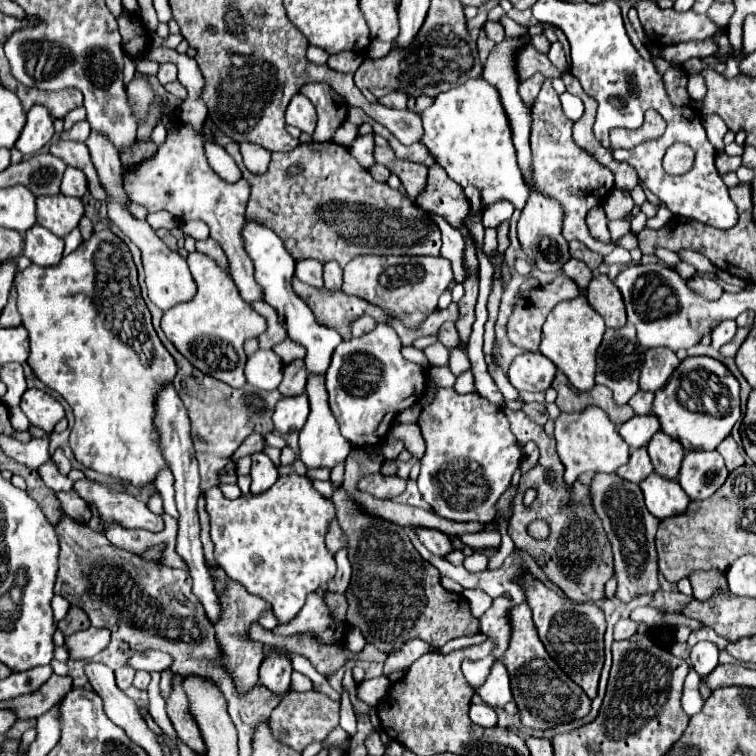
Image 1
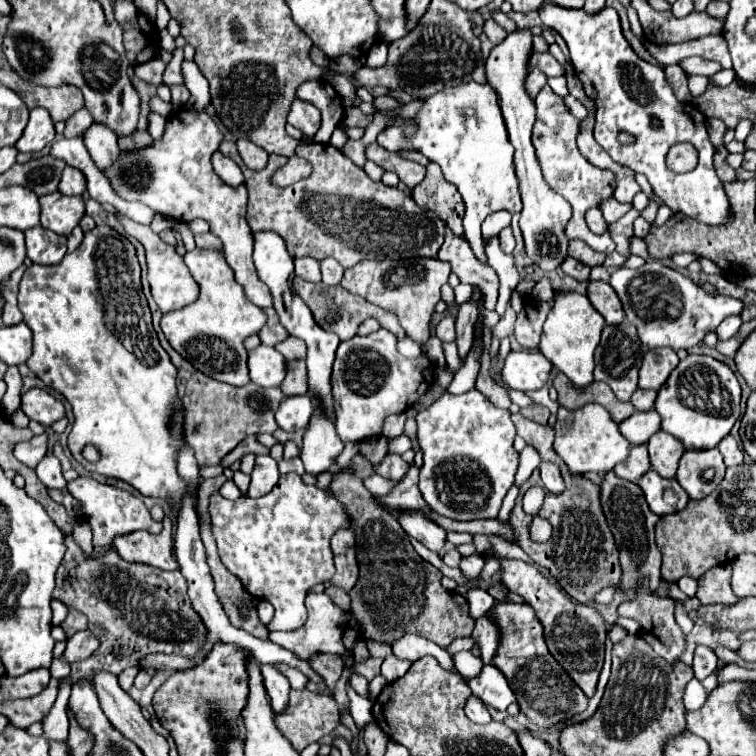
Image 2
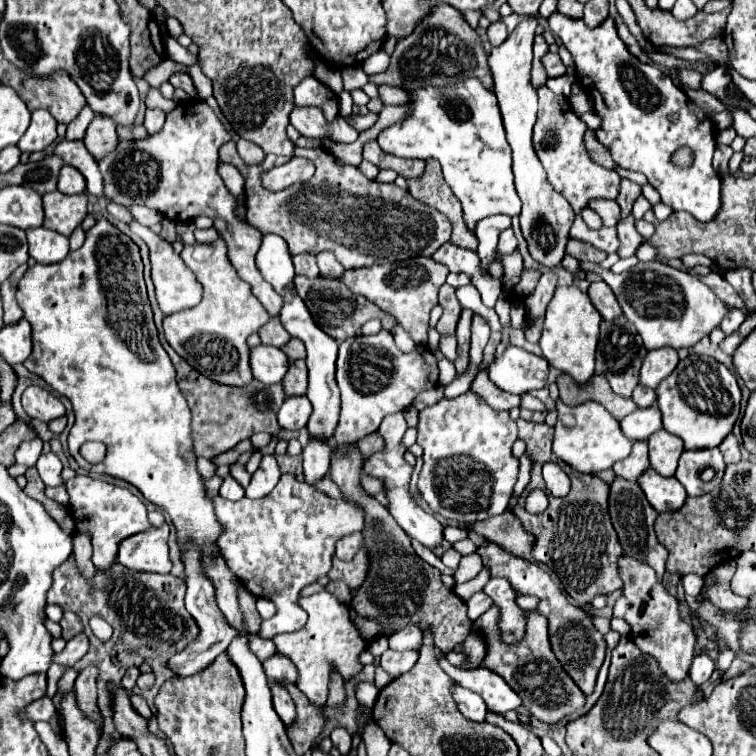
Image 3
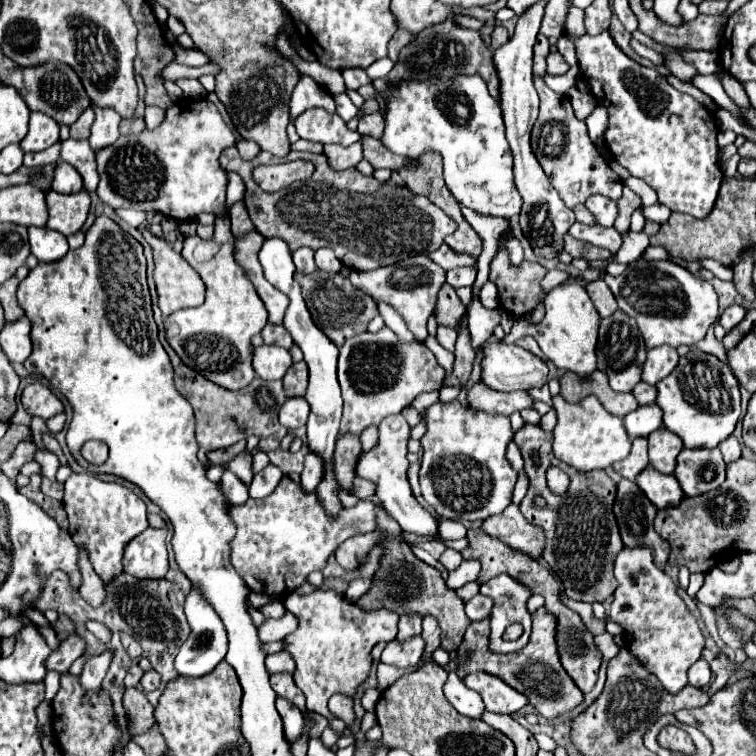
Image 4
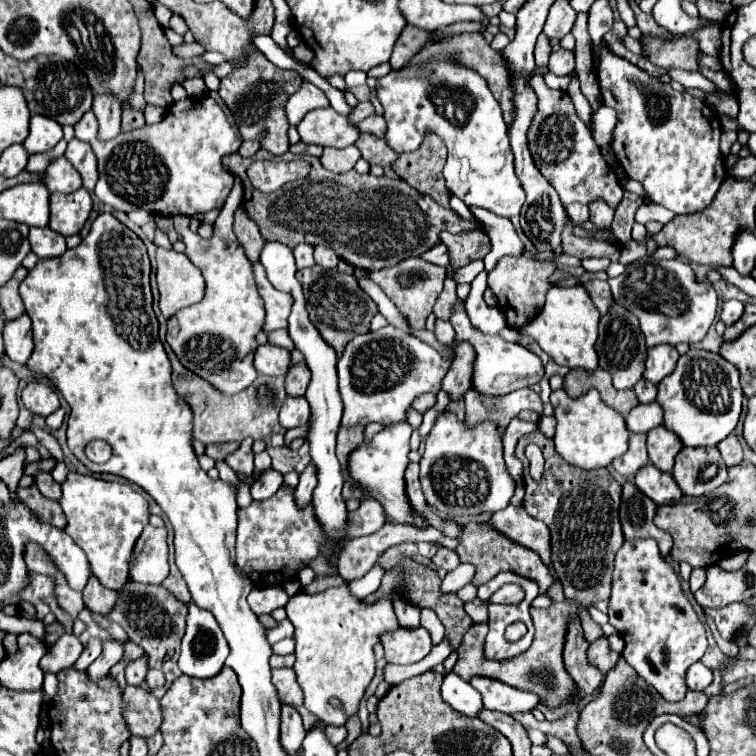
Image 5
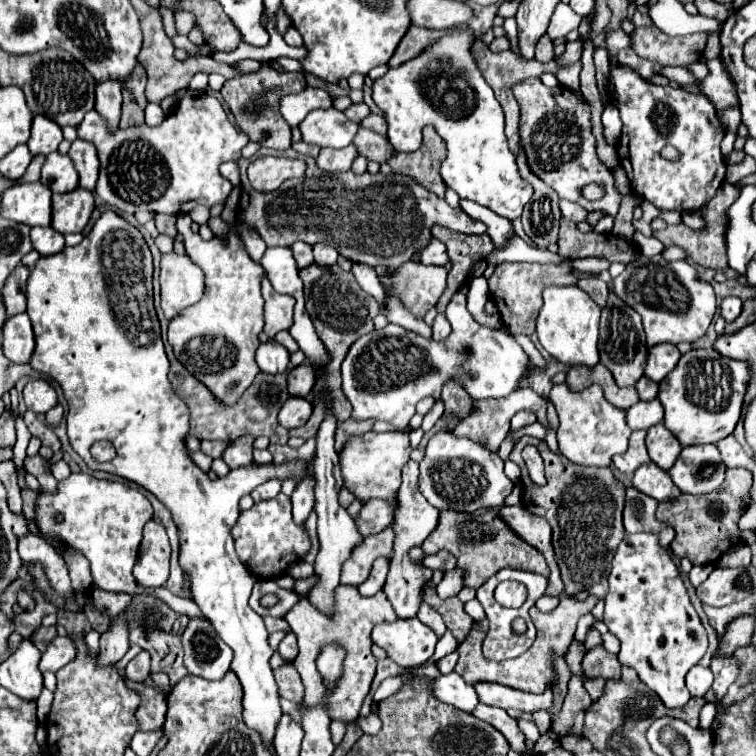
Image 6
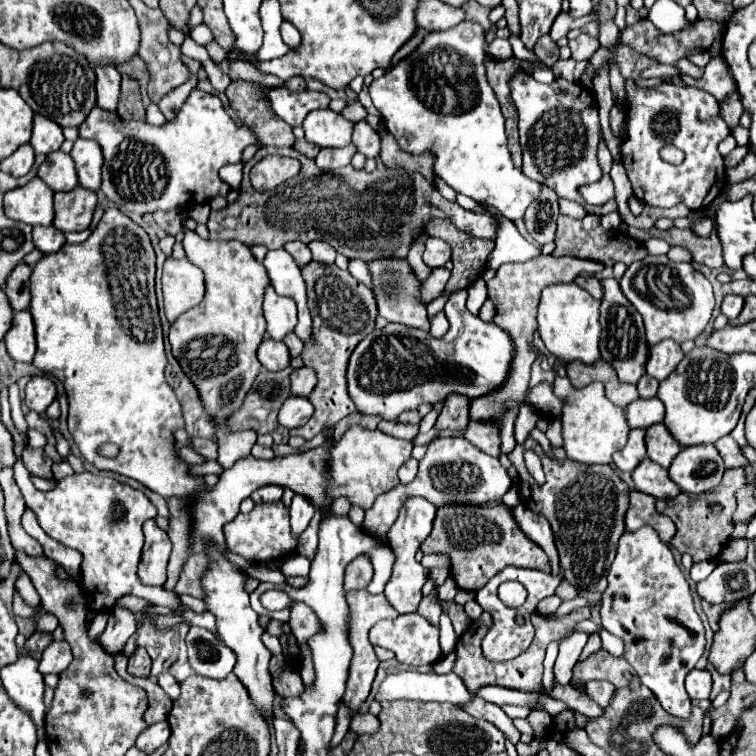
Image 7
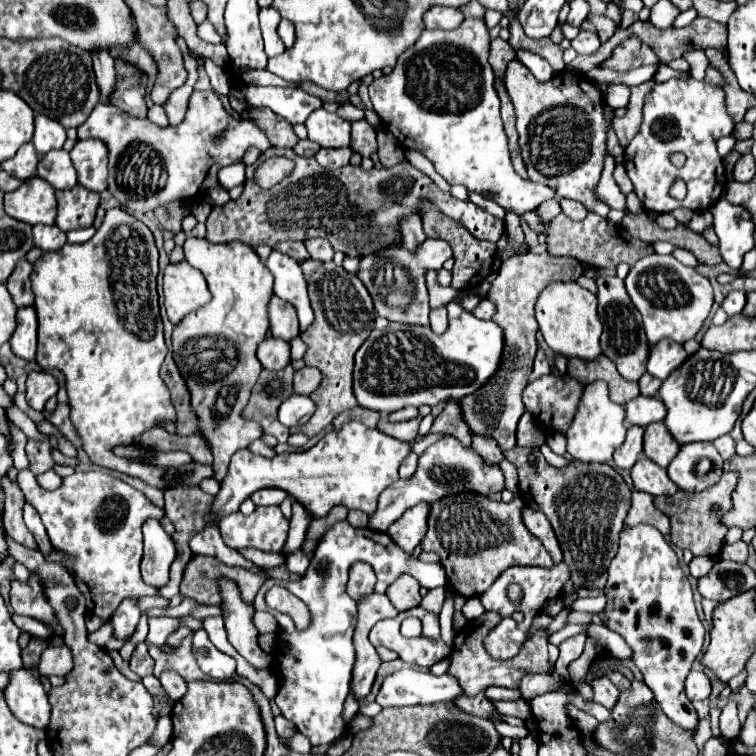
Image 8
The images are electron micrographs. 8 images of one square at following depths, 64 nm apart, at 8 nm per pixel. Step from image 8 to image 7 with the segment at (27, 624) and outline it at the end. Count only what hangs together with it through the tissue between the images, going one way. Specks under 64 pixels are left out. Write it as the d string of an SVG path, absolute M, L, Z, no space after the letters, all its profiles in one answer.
M44 614L36 620L36 632L54 632L58 628L58 620L54 620L54 616Z

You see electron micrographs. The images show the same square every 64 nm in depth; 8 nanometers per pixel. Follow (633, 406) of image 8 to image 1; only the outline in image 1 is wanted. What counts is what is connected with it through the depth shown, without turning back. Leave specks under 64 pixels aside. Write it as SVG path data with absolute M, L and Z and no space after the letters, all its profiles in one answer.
M654 414L632 416L620 426L620 436L630 444L630 448L640 448L650 442L650 438L660 430L660 422Z

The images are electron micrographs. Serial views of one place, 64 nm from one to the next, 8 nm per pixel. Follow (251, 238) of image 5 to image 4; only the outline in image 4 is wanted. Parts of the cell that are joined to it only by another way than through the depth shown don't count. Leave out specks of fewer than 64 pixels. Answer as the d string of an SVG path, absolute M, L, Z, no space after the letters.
M244 201L236 202L230 209L230 219L231 219L231 230L235 237L242 238L246 236L248 232L254 230L254 224L248 212L246 212L246 206L244 206Z

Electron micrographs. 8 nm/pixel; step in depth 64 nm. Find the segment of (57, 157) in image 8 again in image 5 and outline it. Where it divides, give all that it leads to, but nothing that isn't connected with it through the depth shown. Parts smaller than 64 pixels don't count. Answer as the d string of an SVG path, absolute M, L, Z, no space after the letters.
M64 156L54 158L48 164L42 182L50 192L64 192L64 194L70 194L82 186L78 172L74 170L74 166Z

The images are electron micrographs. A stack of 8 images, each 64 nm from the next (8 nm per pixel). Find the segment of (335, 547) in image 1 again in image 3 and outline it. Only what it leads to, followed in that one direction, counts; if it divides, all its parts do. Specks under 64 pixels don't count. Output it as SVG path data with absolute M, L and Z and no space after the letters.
M354 532L354 534L350 534L350 536L344 536L344 538L336 544L336 556L338 556L340 560L350 562L350 560L356 556L356 552L362 548L362 544L364 544L364 536L362 536L360 532Z

